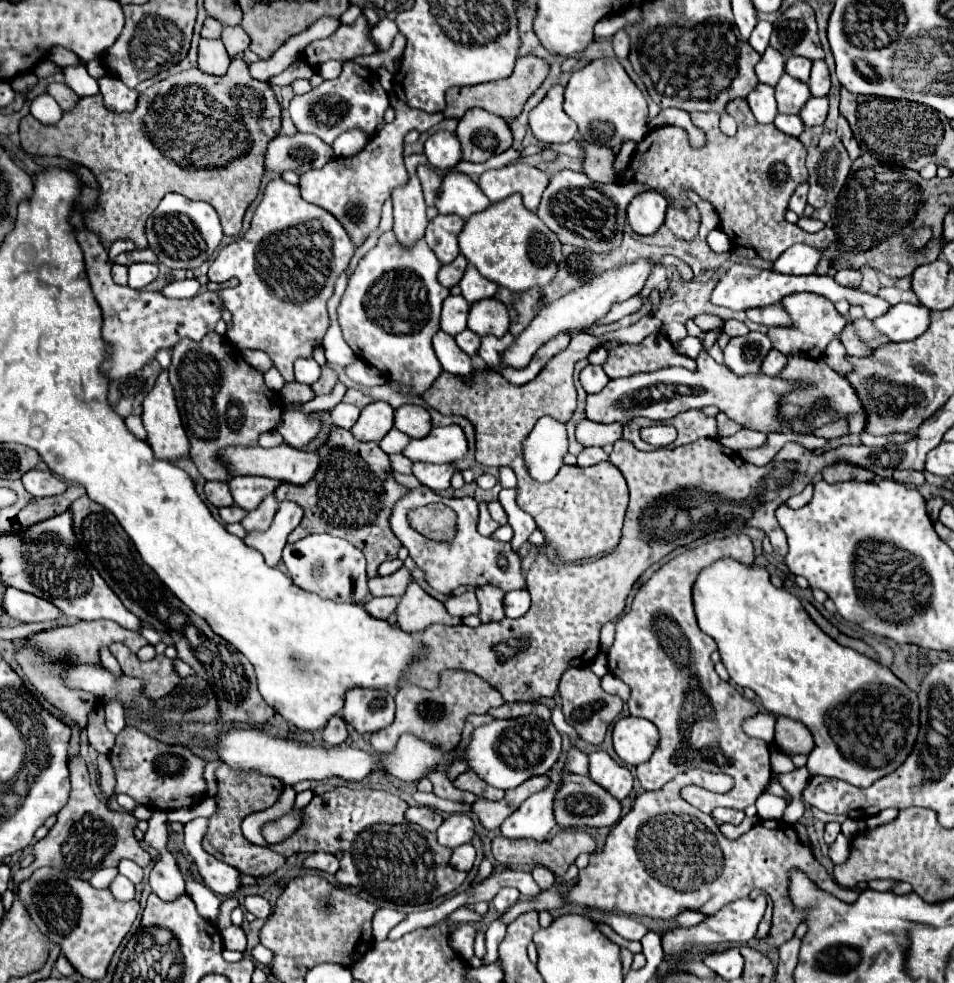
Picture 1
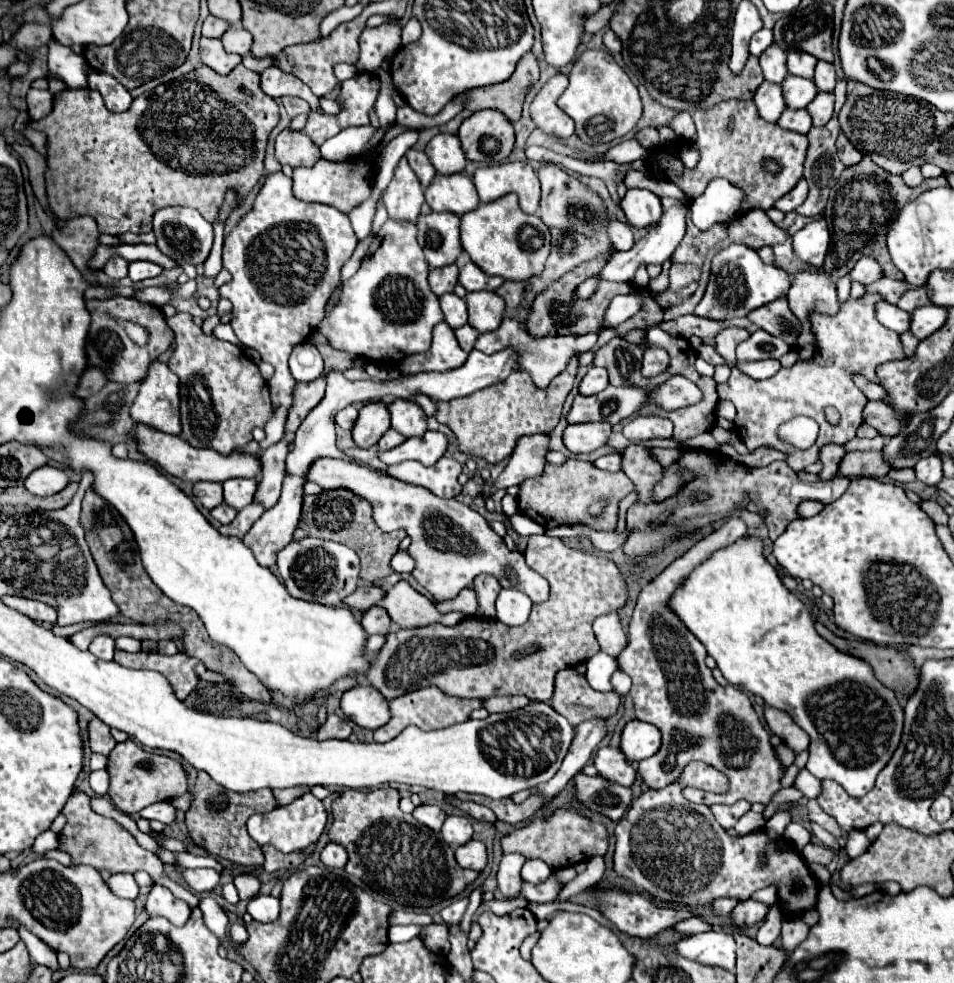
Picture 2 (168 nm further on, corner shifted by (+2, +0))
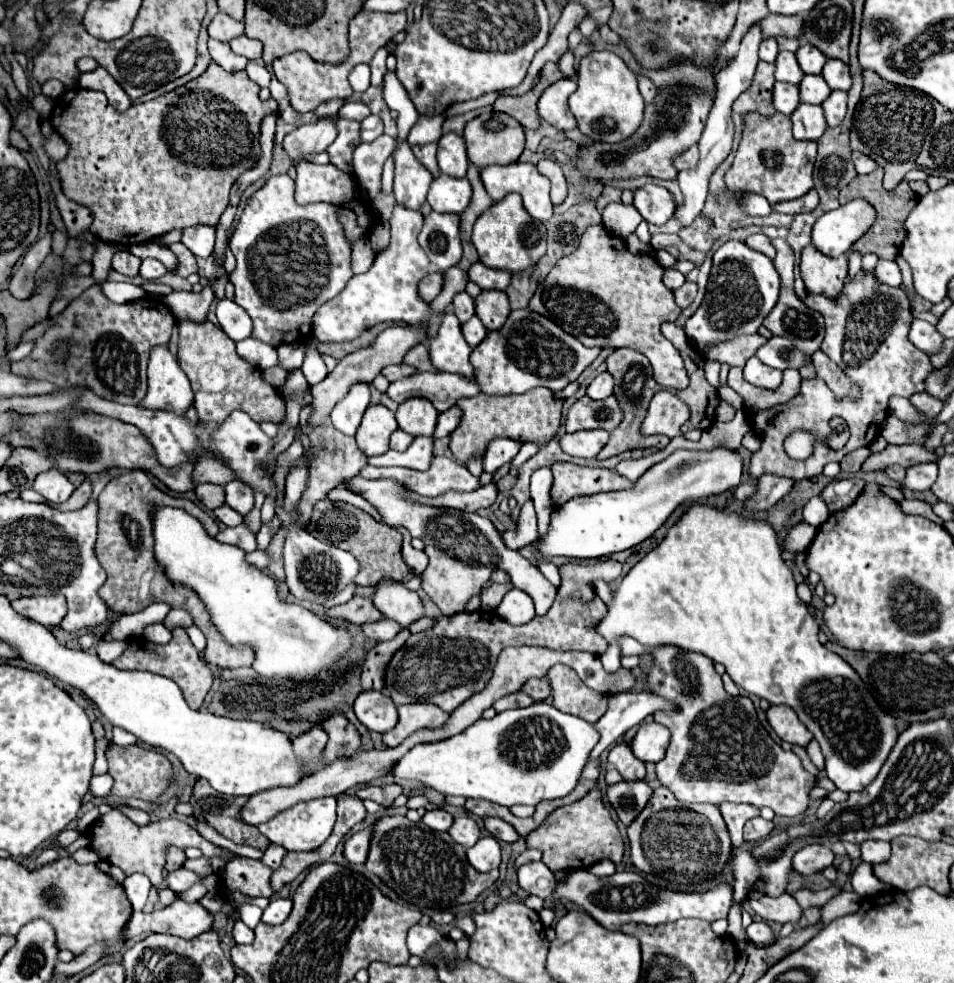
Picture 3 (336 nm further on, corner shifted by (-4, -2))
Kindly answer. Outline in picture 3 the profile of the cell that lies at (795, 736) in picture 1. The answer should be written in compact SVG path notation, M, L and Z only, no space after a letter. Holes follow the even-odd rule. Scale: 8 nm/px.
M770 706L768 712L766 712L766 718L768 718L772 730L784 742L808 746L808 742L812 740L812 734L808 732L808 728L798 720L796 712L788 706Z

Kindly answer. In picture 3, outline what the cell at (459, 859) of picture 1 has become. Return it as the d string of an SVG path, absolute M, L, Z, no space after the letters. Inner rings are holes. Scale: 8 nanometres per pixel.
M482 836L476 846L468 848L468 862L480 870L490 872L492 868L500 866L500 844L492 836Z

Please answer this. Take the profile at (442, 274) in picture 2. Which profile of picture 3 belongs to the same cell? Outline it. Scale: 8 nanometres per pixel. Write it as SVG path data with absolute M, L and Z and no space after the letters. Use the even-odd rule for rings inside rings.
M430 272L424 280L418 284L418 294L422 296L424 302L432 302L442 288L442 274L440 272Z

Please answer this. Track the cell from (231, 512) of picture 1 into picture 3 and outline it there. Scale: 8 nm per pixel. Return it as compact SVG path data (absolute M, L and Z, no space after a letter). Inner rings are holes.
M220 506L220 508L216 508L214 510L214 514L216 514L216 518L220 520L220 522L224 522L226 526L240 526L242 524L242 516L236 512L236 510L232 510L230 506Z

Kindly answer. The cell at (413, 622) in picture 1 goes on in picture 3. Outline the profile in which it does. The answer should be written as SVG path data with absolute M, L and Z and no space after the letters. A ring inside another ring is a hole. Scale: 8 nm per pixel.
M380 582L372 594L374 606L384 614L384 618L396 620L402 628L422 618L424 606L416 592L408 590L404 584Z

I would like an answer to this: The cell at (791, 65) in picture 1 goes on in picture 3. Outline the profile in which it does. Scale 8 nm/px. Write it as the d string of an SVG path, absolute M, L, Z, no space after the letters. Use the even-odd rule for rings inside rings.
M812 44L800 46L800 50L796 52L796 58L798 58L798 64L804 70L804 74L820 74L826 64L826 56Z

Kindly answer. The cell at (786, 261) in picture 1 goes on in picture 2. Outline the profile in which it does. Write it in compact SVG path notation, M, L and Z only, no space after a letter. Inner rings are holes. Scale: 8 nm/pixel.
M814 220L792 236L794 254L810 266L820 268L828 250L830 234L824 220Z

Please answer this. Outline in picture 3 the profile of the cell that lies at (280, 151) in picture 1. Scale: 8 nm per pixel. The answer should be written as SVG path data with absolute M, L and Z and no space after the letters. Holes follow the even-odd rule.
M312 118L308 124L296 128L284 138L284 148L292 160L300 160L308 152L324 152L336 138L336 120Z

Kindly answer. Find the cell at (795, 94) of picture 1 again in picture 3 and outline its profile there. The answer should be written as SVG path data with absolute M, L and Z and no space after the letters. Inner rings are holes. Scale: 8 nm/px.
M804 76L804 80L800 82L800 100L808 102L808 104L822 104L828 96L830 96L830 88L828 84L824 84L822 76Z

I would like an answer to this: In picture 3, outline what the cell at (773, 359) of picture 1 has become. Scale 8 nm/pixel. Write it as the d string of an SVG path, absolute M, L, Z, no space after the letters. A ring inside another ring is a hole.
M752 356L744 366L744 378L752 386L778 388L782 382L782 372L778 372L776 368L768 368L764 362L760 362L756 356Z

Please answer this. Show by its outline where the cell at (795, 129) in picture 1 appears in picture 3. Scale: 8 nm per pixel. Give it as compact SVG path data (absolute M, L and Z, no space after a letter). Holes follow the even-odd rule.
M800 104L792 116L792 126L794 126L794 138L796 140L818 140L824 130L828 128L824 120L824 110L822 106L812 106L812 104Z

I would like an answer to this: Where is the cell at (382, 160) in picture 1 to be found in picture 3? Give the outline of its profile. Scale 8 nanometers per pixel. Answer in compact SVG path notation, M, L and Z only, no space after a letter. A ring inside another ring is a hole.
M298 162L296 166L298 178L296 178L296 202L298 204L312 204L312 202L328 202L328 204L340 204L346 200L352 200L356 196L356 180L340 172L336 166L326 164L310 164L310 162Z

